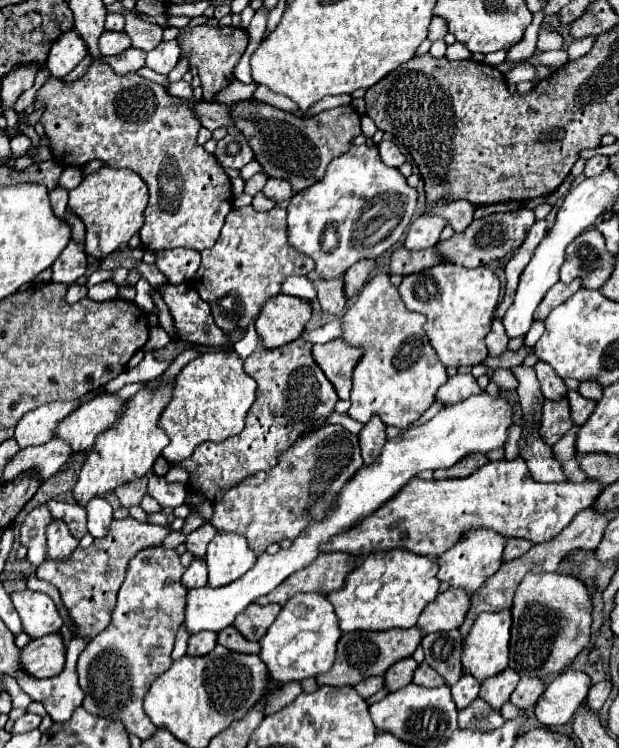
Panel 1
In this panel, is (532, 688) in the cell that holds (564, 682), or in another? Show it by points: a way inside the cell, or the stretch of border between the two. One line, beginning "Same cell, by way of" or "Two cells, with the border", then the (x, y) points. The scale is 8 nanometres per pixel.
Two cells, with the border (532, 708), (539, 702), (539, 699), (543, 696), (543, 693), (546, 691), (546, 686)

